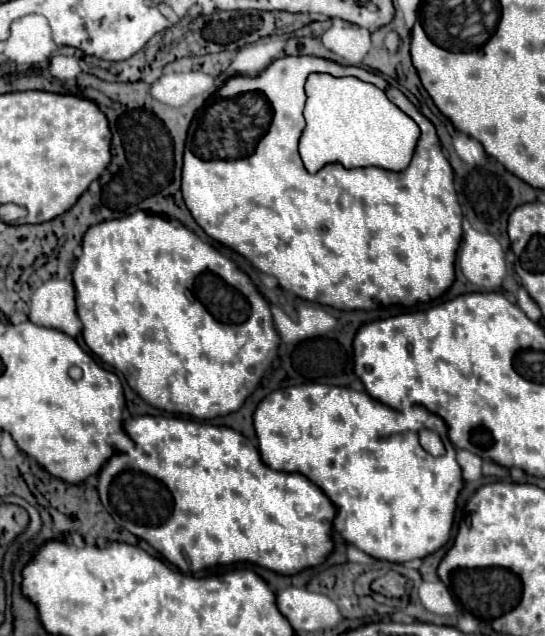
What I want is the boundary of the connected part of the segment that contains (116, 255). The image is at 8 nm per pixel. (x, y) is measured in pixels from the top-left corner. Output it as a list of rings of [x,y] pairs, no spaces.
[[[135,211],[133,215],[127,215],[127,217],[121,217],[121,219],[115,219],[115,221],[101,221],[99,225],[89,227],[87,233],[85,233],[85,237],[83,237],[81,255],[77,257],[77,263],[75,263],[75,269],[73,269],[73,285],[75,285],[77,315],[79,315],[81,323],[83,323],[83,339],[87,343],[87,347],[103,363],[107,363],[113,369],[117,369],[119,373],[123,373],[123,377],[127,379],[129,387],[141,399],[145,399],[149,405],[153,405],[153,407],[157,407],[161,411],[175,413],[175,415],[189,415],[189,417],[195,417],[199,421],[215,419],[217,415],[229,415],[229,413],[237,411],[243,405],[243,401],[253,393],[253,389],[261,381],[263,373],[267,371],[269,361],[277,353],[279,335],[277,335],[277,331],[273,327],[269,305],[259,295],[259,291],[255,289],[255,285],[251,283],[251,279],[245,273],[237,271],[237,267],[227,257],[223,257],[219,251],[215,251],[209,243],[203,243],[193,231],[189,231],[177,219],[159,217],[159,215],[143,213],[143,211]]]

